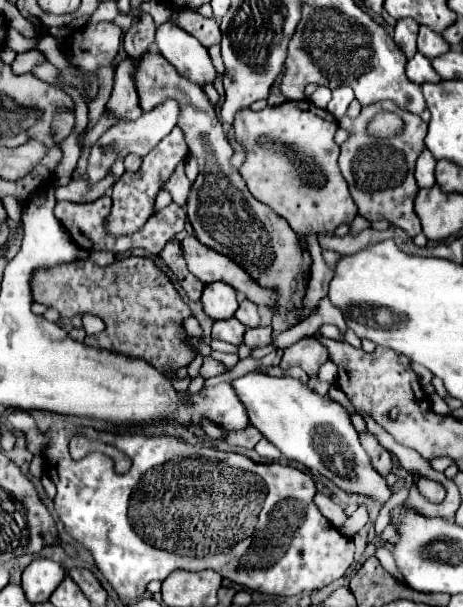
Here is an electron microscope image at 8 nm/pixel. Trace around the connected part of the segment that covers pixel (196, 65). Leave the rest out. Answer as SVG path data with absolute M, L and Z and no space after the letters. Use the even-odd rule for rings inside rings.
M171 21L157 27L157 47L161 55L189 81L205 87L213 83L219 73L215 71L207 49L189 33L175 27Z

